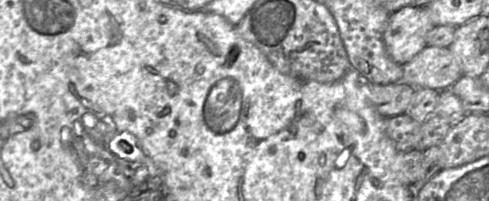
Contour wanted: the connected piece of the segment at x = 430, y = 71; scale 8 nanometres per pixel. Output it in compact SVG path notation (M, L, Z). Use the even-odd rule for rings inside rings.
M426 46L403 65L401 82L415 88L449 89L463 72L448 47Z

